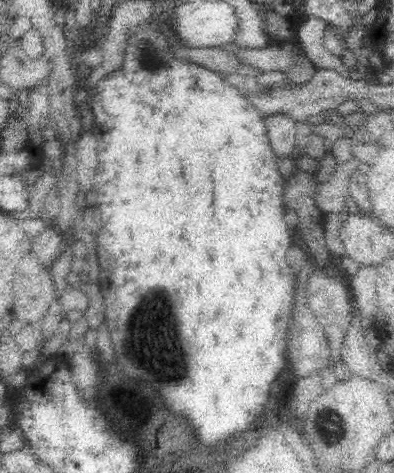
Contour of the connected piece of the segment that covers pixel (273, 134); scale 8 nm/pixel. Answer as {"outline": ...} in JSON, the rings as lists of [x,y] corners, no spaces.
{"outline":[[[275,114],[264,118],[267,137],[277,156],[295,156],[291,146],[296,139],[296,121],[288,114]]]}

